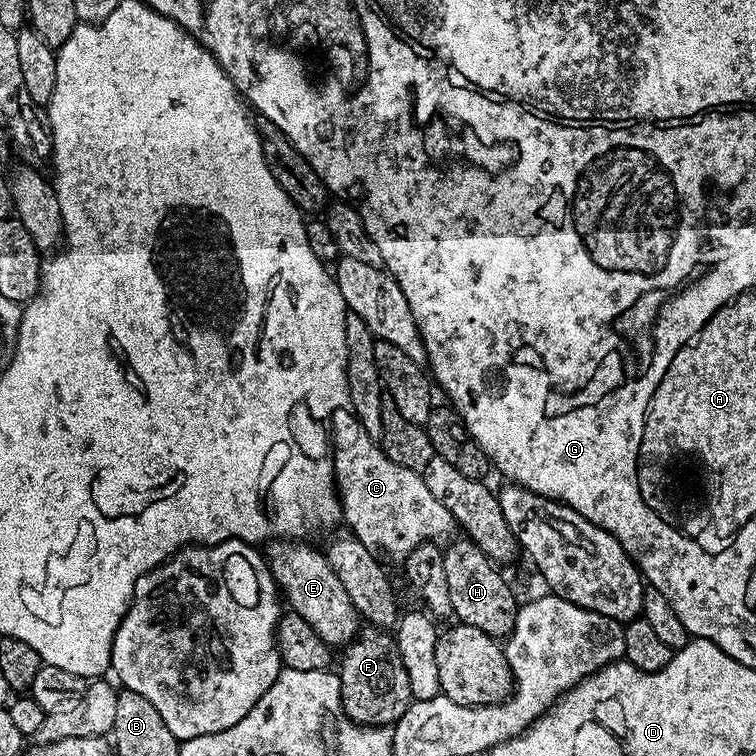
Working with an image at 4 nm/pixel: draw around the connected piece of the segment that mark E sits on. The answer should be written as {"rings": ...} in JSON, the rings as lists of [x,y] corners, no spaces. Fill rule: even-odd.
{"rings":[[[300,538],[269,540],[266,544],[266,559],[287,607],[306,618],[322,642],[329,646],[347,646],[356,639],[362,628],[362,617],[354,602],[350,602],[350,594],[346,594],[342,581],[338,574],[334,574],[327,555],[321,549],[319,552],[311,548],[308,542]]]}

